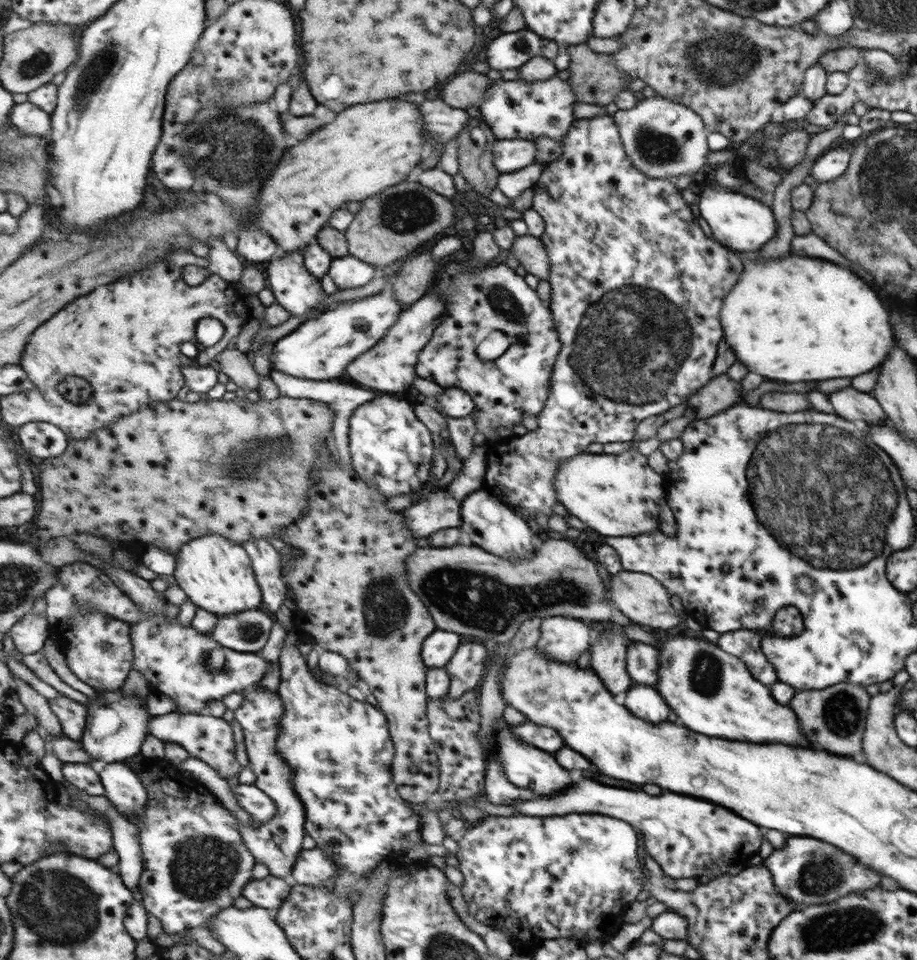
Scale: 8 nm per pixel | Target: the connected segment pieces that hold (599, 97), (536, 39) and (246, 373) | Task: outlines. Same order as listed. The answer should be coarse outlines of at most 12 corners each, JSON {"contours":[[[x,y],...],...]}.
{"contours":[[[563,46],[570,80],[583,104],[603,106],[630,78],[605,53]],[[529,29],[500,34],[485,51],[495,70],[519,69],[542,51]],[[225,349],[220,371],[246,392],[259,393],[251,356]]]}

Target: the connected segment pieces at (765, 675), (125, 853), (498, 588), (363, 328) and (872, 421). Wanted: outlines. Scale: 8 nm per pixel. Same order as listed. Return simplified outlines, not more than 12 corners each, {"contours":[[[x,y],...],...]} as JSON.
{"contours":[[[759,632],[720,634],[716,645],[731,652],[760,682],[777,678],[765,660]],[[67,783],[69,796],[104,812],[114,831],[119,878],[138,889],[145,862],[140,828],[106,796]],[[570,540],[520,560],[419,547],[438,628],[510,644],[532,618],[631,621]],[[392,287],[277,340],[273,371],[345,379],[403,311]],[[843,388],[829,394],[837,416],[881,425],[886,413],[871,394]]]}

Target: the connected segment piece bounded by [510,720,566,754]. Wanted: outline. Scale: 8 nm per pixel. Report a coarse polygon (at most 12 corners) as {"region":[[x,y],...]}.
{"region":[[529,720],[510,725],[527,744],[552,754],[566,745],[556,728]]}

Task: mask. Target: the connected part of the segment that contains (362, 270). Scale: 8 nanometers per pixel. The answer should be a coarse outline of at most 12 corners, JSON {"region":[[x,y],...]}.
{"region":[[350,254],[335,258],[328,274],[338,288],[359,288],[375,265]]}

